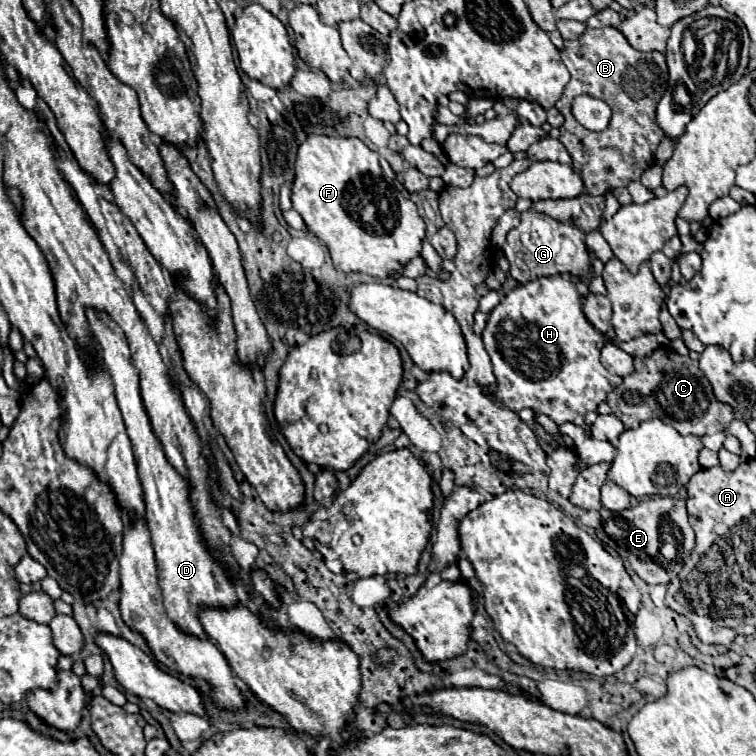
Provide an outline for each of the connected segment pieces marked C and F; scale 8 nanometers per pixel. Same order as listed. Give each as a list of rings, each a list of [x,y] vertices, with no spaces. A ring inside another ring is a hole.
[[[656,348],[646,358],[634,358],[634,372],[624,376],[624,384],[620,388],[614,388],[608,394],[606,402],[612,414],[618,416],[626,428],[638,428],[644,420],[660,418],[668,426],[674,426],[682,436],[716,434],[726,430],[728,424],[734,420],[732,408],[716,400],[708,378],[698,368],[698,362],[690,356],[676,354],[674,350],[670,350],[668,360],[666,348]]]
[[[308,136],[298,148],[292,204],[294,210],[298,210],[298,214],[304,218],[308,230],[328,246],[336,270],[364,272],[376,278],[386,278],[400,272],[422,250],[426,224],[420,218],[416,204],[410,200],[408,190],[392,172],[390,164],[358,138]]]

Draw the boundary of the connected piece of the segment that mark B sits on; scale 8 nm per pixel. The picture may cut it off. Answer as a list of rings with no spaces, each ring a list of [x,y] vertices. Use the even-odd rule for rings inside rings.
[[[586,28],[586,32],[580,38],[566,40],[564,48],[560,52],[562,52],[562,62],[566,64],[572,78],[564,88],[564,96],[556,102],[556,108],[564,116],[564,124],[560,128],[560,138],[558,140],[568,150],[568,154],[572,158],[572,166],[580,172],[588,194],[604,196],[610,188],[628,186],[630,182],[640,180],[640,174],[654,164],[654,150],[660,144],[660,140],[664,138],[664,132],[654,122],[656,104],[660,102],[660,98],[662,98],[662,94],[666,92],[666,86],[668,86],[668,66],[666,66],[664,54],[662,52],[648,52],[646,54],[646,52],[634,50],[618,28],[600,28],[600,30]],[[580,94],[600,98],[612,108],[610,126],[606,130],[590,132],[572,116],[572,100]]]

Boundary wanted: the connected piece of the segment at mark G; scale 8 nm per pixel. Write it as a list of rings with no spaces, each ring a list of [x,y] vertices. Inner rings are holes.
[[[522,212],[520,224],[512,228],[506,236],[506,244],[502,246],[506,260],[510,262],[510,276],[526,284],[530,280],[540,276],[554,276],[554,274],[570,274],[570,276],[586,276],[590,272],[590,254],[584,244],[584,232],[572,224],[558,222],[546,214],[540,212]],[[518,252],[520,252],[520,264],[518,266]]]

